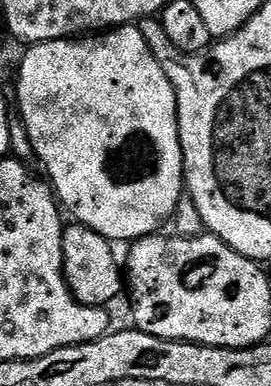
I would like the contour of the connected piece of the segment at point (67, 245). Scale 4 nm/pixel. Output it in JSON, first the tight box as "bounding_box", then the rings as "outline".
{"bounding_box":[62,223,126,309],"outline":[[[79,223],[65,224],[62,235],[62,263],[64,264],[64,278],[78,303],[86,307],[98,307],[99,309],[111,306],[111,301],[116,301],[126,289],[126,277],[122,272],[122,261],[116,258],[113,242],[108,241],[98,231]]]}

